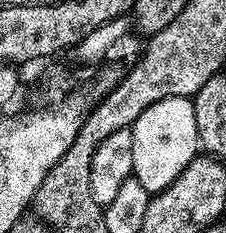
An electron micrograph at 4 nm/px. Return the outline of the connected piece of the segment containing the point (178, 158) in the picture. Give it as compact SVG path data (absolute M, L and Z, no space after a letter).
M165 97L159 100L151 104L129 129L133 136L132 175L150 194L166 190L200 149L195 104L191 98Z

